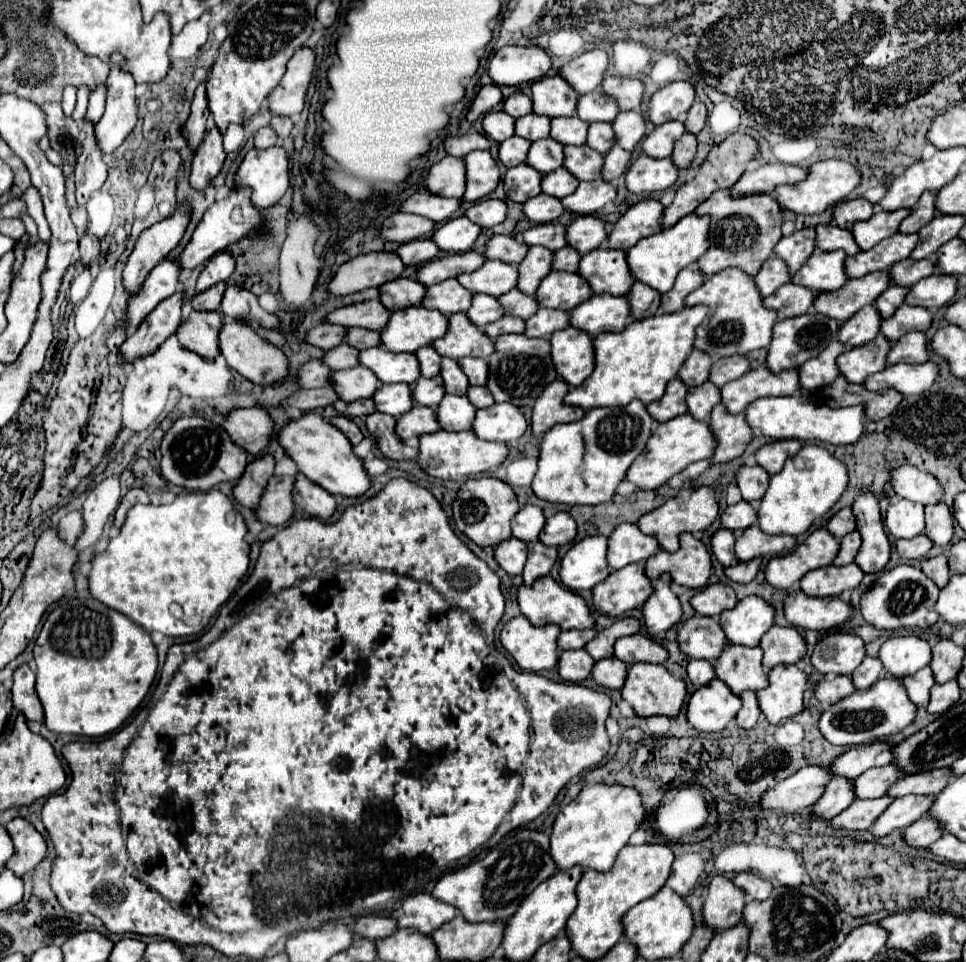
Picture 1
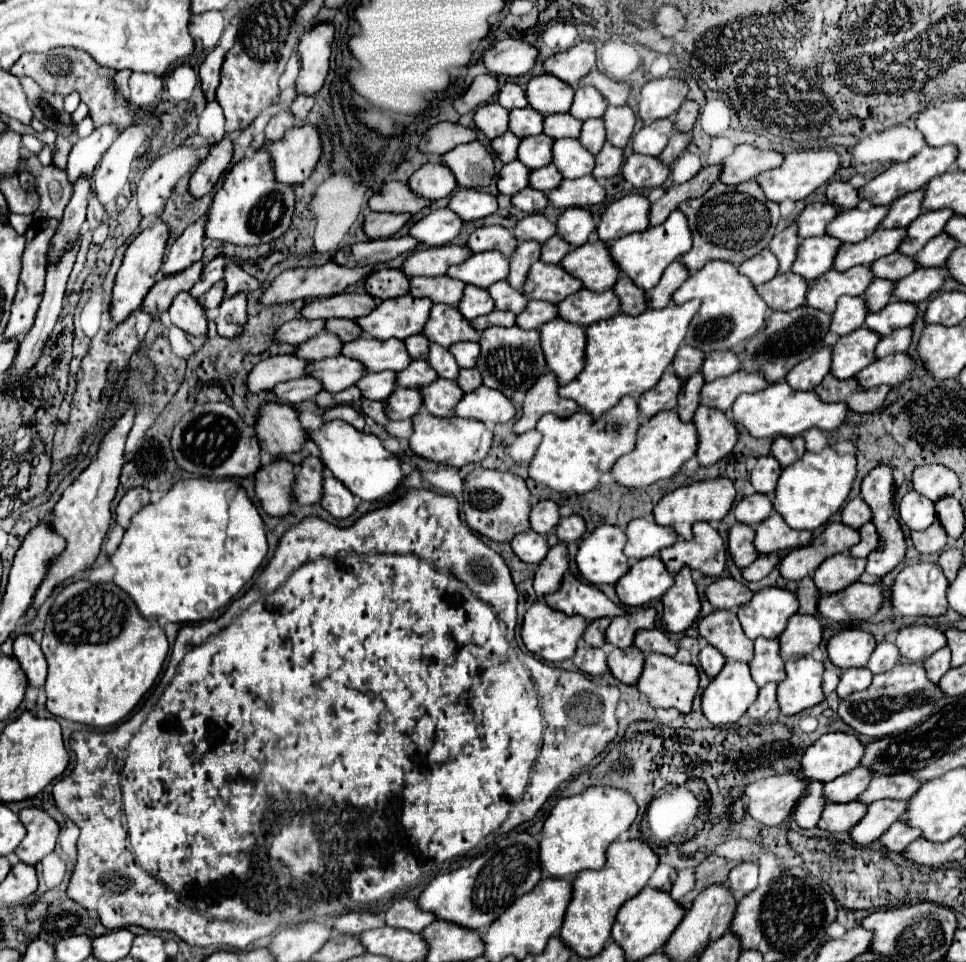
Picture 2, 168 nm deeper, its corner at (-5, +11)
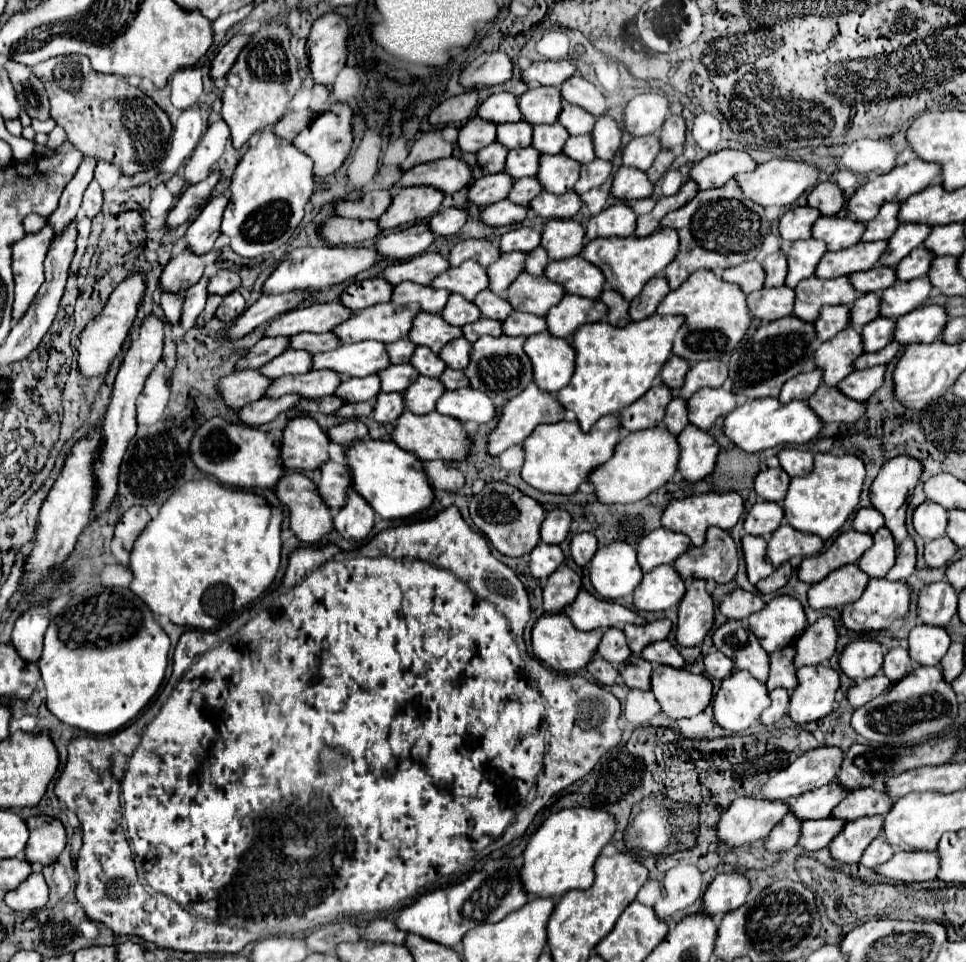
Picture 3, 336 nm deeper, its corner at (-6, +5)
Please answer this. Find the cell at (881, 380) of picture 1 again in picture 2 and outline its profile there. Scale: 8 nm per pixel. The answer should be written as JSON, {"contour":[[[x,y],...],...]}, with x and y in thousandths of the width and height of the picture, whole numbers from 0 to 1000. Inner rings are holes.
{"contour":[[[922,368],[918,372],[906,374],[885,393],[893,403],[906,403],[912,399],[929,401],[937,397],[945,385],[947,385],[947,372],[943,372],[941,368]]]}

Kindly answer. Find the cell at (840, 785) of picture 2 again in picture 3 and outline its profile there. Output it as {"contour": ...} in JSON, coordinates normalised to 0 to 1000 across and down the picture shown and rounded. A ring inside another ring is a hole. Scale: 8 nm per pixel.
{"contour":[[[859,813],[847,821],[839,821],[834,825],[822,827],[812,832],[816,838],[816,844],[822,846],[826,852],[847,852],[847,850],[857,850],[859,842],[872,832],[876,830],[876,821],[865,815]]]}

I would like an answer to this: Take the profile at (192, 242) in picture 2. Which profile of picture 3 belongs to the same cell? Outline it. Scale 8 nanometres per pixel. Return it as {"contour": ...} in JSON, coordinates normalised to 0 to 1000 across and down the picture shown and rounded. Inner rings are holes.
{"contour":[[[226,202],[215,208],[215,212],[207,218],[207,222],[193,241],[193,258],[203,264],[213,264],[222,258],[222,249],[228,245],[228,231],[236,208],[238,206],[232,202]]]}

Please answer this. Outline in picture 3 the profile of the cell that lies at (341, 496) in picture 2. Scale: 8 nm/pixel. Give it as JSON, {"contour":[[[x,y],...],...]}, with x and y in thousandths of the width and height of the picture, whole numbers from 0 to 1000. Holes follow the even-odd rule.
{"contour":[[[362,509],[360,514],[360,524],[346,536],[348,551],[358,559],[366,563],[375,563],[381,559],[381,555],[387,549],[387,530],[377,518],[369,511]]]}

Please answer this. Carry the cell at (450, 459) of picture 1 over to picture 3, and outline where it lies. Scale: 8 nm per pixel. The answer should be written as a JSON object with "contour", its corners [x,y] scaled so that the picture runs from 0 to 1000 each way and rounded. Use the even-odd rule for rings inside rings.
{"contour":[[[418,426],[414,430],[414,435],[410,437],[410,443],[408,443],[408,449],[404,451],[404,455],[412,464],[429,470],[437,478],[451,478],[451,476],[453,478],[478,478],[478,476],[482,476],[482,472],[487,468],[484,451],[478,445],[478,441],[470,435],[458,432],[453,428],[433,432],[433,430],[424,430],[422,426]]]}

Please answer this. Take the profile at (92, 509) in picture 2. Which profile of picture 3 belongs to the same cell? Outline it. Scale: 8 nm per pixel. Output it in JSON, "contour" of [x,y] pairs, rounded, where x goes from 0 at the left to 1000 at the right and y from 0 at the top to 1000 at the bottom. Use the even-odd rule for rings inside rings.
{"contour":[[[155,326],[149,331],[147,339],[145,339],[145,347],[143,351],[135,358],[133,366],[128,368],[128,374],[124,378],[124,385],[120,389],[120,397],[118,397],[118,405],[116,405],[116,416],[108,435],[108,457],[106,457],[106,468],[104,468],[104,476],[99,480],[99,495],[101,495],[101,503],[99,503],[99,524],[97,524],[97,532],[104,534],[108,532],[116,518],[120,516],[120,507],[122,507],[122,489],[124,489],[124,480],[130,472],[130,464],[135,462],[137,453],[141,451],[141,414],[145,412],[151,393],[155,391],[155,387],[159,385],[161,376],[168,372],[168,349],[170,349],[170,333],[166,333],[161,326]]]}

